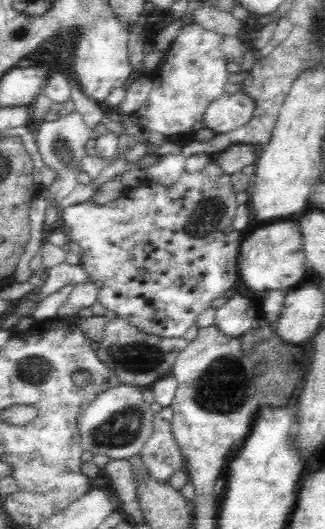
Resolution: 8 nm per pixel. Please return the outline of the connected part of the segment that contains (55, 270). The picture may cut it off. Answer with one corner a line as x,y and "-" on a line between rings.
66,262
57,264
57,266
48,269
47,279
36,288
35,303
38,304
53,292
67,286
67,284
77,284
87,280
88,278
80,264
70,265

